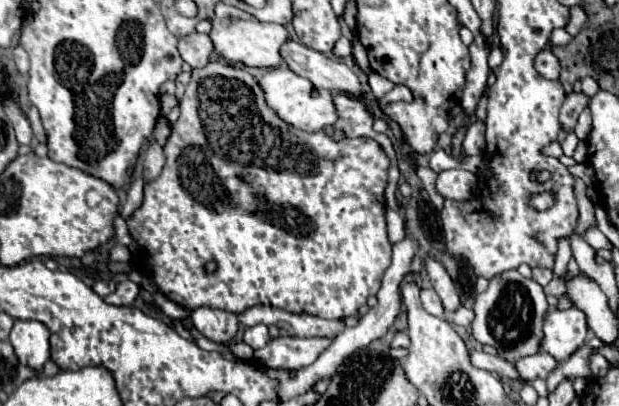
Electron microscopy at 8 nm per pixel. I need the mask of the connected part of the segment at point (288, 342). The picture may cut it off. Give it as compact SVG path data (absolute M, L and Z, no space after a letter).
M280 336L262 348L262 362L270 368L304 368L332 344L332 338Z

